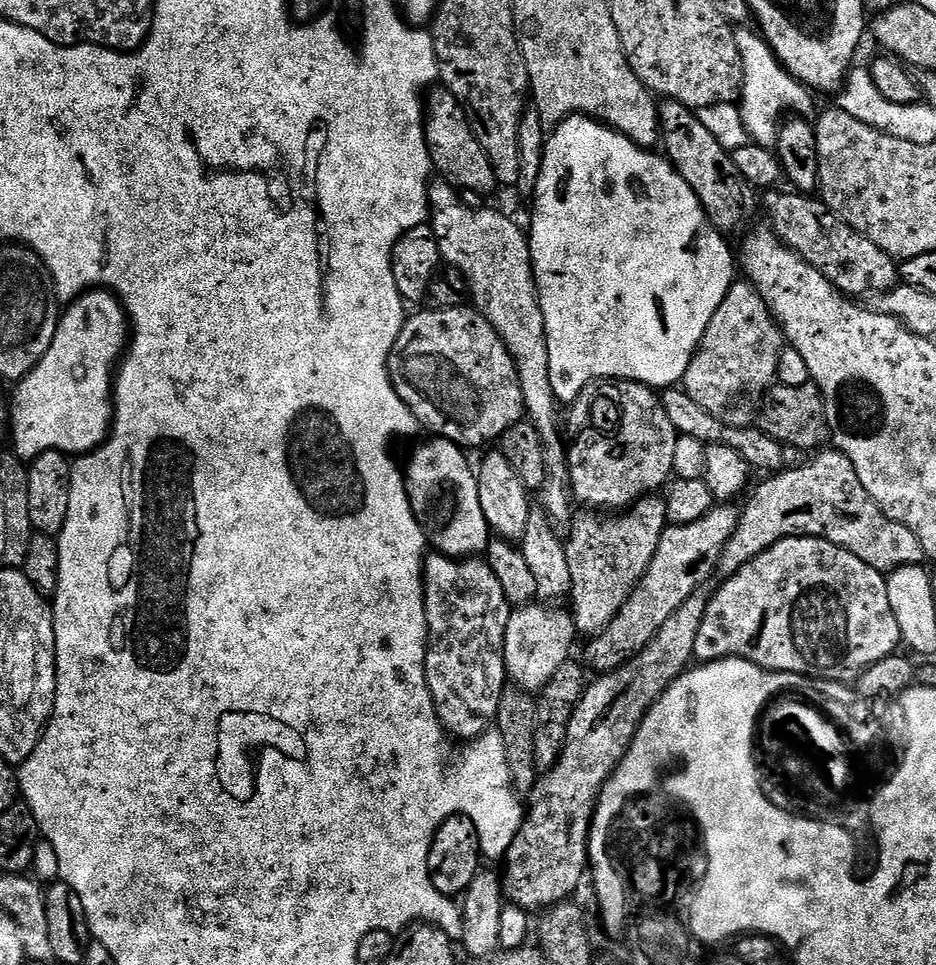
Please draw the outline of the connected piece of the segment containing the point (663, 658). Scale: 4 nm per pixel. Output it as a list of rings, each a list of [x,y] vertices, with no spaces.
[[[701,590],[694,593],[690,598],[686,598],[686,602],[682,602],[682,606],[678,606],[678,610],[674,610],[674,614],[670,614],[670,618],[666,618],[666,626],[662,626],[662,630],[658,630],[658,634],[650,641],[638,655],[633,656],[631,660],[626,661],[621,668],[616,668],[612,672],[606,672],[595,677],[596,681],[589,683],[584,690],[584,697],[578,702],[578,706],[574,710],[574,714],[570,718],[570,726],[566,730],[566,742],[561,750],[558,759],[551,765],[548,772],[539,777],[536,785],[532,788],[530,795],[526,800],[526,819],[520,823],[518,834],[514,838],[514,842],[510,842],[510,850],[505,854],[502,867],[504,867],[504,876],[502,872],[502,891],[506,897],[508,904],[516,904],[520,908],[524,908],[530,914],[539,913],[541,910],[555,908],[558,904],[563,904],[576,892],[576,887],[584,880],[584,871],[588,868],[588,835],[592,832],[592,816],[597,815],[596,803],[600,797],[600,791],[604,789],[607,780],[616,773],[624,756],[628,755],[628,747],[634,742],[638,726],[644,721],[644,715],[652,709],[654,702],[668,687],[674,683],[684,672],[688,671],[694,660],[694,641],[698,638],[698,629],[702,626],[702,618],[706,614],[706,606],[708,605],[710,596],[707,591]]]

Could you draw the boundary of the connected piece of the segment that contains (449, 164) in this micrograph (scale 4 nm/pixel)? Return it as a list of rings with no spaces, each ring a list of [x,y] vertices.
[[[443,86],[433,87],[427,93],[424,137],[428,143],[432,167],[439,179],[460,192],[474,190],[482,197],[487,197],[488,192],[497,191],[496,175],[478,142],[476,131],[472,129],[468,111],[460,105],[460,99]]]

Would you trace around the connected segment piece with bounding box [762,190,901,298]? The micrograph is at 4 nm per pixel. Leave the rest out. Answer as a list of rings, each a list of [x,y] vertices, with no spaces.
[[[772,190],[763,197],[762,208],[768,211],[767,223],[776,237],[790,250],[794,250],[814,270],[825,276],[839,292],[849,298],[883,294],[901,283],[897,261],[883,252],[870,238],[858,234],[849,224],[829,212],[823,200],[808,194],[783,196]]]

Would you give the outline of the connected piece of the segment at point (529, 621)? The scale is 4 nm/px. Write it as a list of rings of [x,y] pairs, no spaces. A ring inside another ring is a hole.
[[[533,602],[517,607],[513,611],[510,622],[506,626],[506,638],[504,639],[504,671],[507,679],[517,688],[523,688],[529,694],[543,693],[545,686],[558,674],[558,670],[569,663],[568,651],[572,643],[578,640],[576,623],[572,621],[571,611],[544,612],[545,605],[540,602]]]

